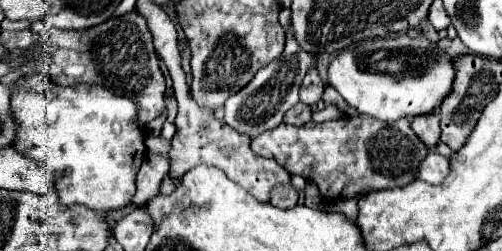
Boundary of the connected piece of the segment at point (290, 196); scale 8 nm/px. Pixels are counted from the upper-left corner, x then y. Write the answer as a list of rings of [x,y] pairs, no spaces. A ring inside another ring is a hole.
[[[291,183],[275,187],[275,191],[271,193],[271,203],[275,203],[279,209],[291,209],[291,207],[295,207],[297,205],[297,193],[291,187]]]

